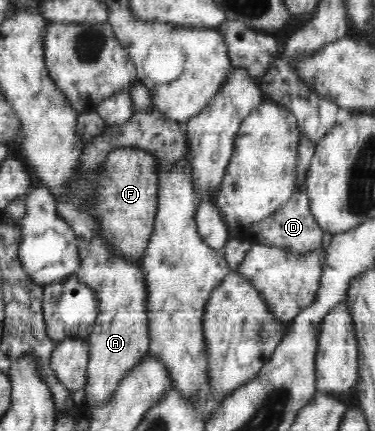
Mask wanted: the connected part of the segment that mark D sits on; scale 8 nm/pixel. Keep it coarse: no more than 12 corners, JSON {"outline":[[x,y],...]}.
{"outline":[[300,134],[297,189],[250,227],[249,242],[296,253],[321,246],[306,187],[315,145]]}

